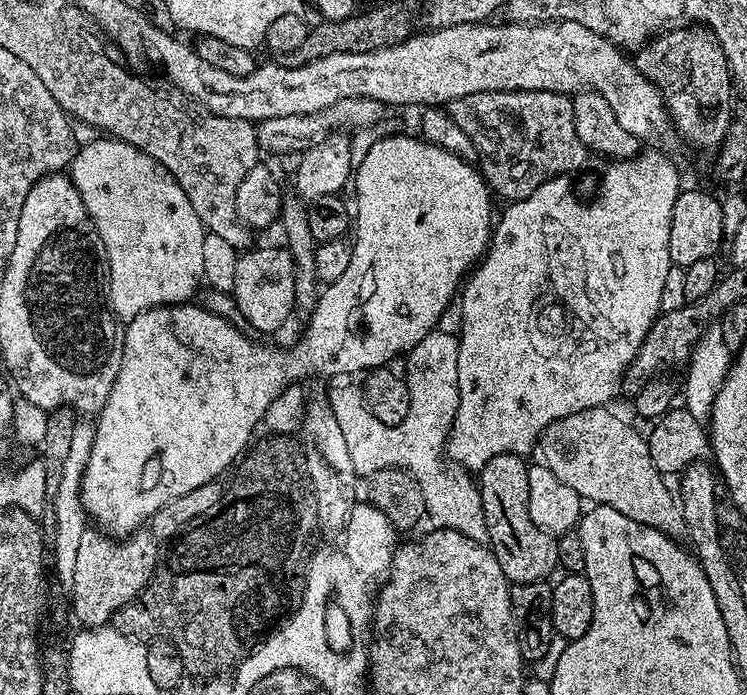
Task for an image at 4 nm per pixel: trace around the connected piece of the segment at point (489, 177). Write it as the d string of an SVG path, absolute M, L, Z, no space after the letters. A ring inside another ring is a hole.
M479 92L452 101L446 111L474 142L480 174L504 202L534 194L542 182L573 174L590 158L575 130L572 96L563 92Z

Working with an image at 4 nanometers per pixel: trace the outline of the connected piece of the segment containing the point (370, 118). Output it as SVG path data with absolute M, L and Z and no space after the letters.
M342 98L334 102L334 106L326 106L326 110L318 110L314 114L302 114L301 116L287 116L286 118L266 118L256 124L256 147L264 152L296 152L303 154L307 148L314 147L326 137L340 133L355 133L379 124L385 119L385 105L380 104L374 98Z

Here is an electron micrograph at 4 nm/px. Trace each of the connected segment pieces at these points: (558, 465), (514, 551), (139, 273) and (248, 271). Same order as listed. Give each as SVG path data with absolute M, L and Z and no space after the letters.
M608 406L582 410L578 414L570 414L551 424L539 438L539 459L547 468L554 470L554 474L558 474L558 478L562 478L562 482L566 482L570 490L579 494L581 501L591 502L593 505L608 504L614 510L618 510L618 514L626 514L626 518L634 518L634 522L650 526L673 538L683 537L686 529L677 497L673 489L671 492L664 485L665 477L651 461L647 439L639 436L631 423L628 425L622 417L615 416L612 410Z
M503 452L490 458L490 462L486 462L478 473L478 487L488 531L486 544L494 558L498 558L498 566L502 566L502 574L506 574L509 585L548 580L551 572L558 568L557 537L538 530L530 519L529 467L525 457Z
M115 138L96 139L100 140L92 140L85 148L83 145L77 151L76 157L72 159L70 165L70 175L72 184L78 190L78 194L88 211L88 216L94 222L96 232L99 234L102 246L106 250L106 258L108 259L108 306L112 309L112 315L116 317L117 321L131 322L135 316L151 308L166 308L170 304L189 303L195 297L192 295L199 290L200 286L202 287L202 281L204 280L202 242L206 233L205 226L198 218L198 214L194 214L194 206L190 206L190 198L186 198L182 186L178 186L176 179L154 158L150 158L142 150Z
M284 246L279 248L253 247L237 255L233 288L230 291L238 310L248 328L257 328L260 332L276 332L288 319L294 316L295 264L291 254Z

